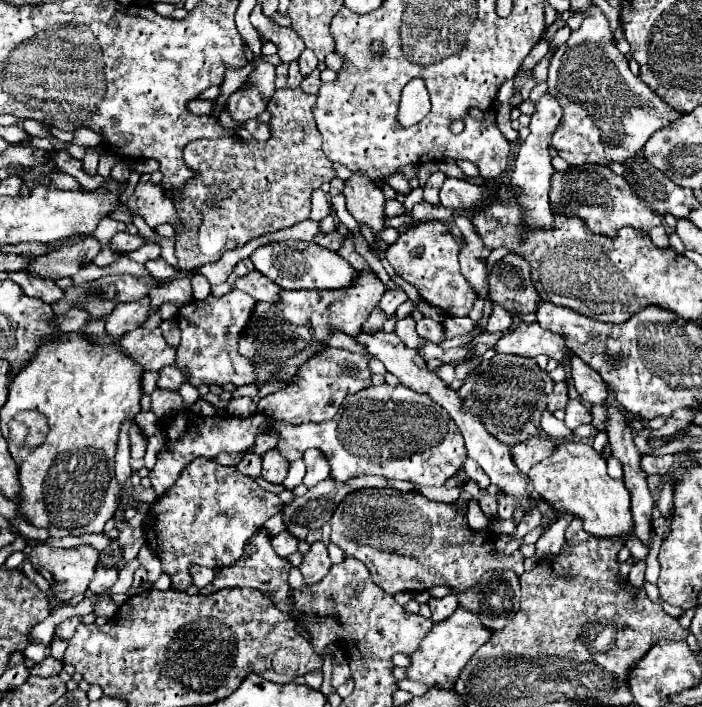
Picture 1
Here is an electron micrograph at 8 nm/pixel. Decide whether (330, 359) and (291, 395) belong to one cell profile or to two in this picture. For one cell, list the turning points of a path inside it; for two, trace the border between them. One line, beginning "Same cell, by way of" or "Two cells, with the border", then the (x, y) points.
Same cell, by way of (316, 366), (312, 380)

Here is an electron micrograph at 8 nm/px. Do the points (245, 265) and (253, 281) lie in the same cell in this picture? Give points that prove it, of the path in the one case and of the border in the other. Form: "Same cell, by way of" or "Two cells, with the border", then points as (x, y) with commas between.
Two cells, with the border (235, 289), (235, 281), (238, 278), (245, 276), (246, 274), (248, 274), (248, 272), (251, 272), (253, 269)

